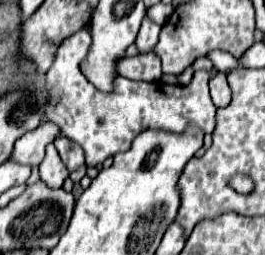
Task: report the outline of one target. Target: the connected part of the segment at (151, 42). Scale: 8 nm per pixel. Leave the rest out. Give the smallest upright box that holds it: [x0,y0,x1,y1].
[136,18,160,54]

